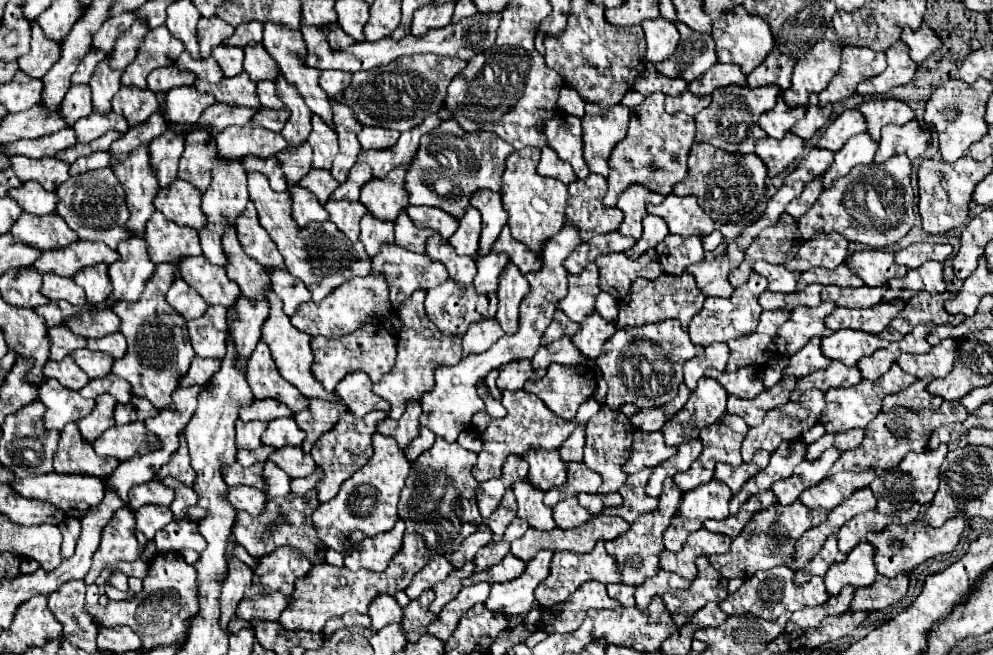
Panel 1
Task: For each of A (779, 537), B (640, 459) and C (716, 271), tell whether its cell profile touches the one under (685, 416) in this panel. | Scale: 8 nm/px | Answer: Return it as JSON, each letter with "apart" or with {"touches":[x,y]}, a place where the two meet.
{"A":"apart","B":{"touches":[664,440]},"C":"apart"}

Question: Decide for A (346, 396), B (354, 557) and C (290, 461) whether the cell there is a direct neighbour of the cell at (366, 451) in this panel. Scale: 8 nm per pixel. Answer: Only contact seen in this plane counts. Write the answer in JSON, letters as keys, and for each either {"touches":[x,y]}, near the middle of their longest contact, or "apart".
{"A":{"touches":[366,413]},"B":"apart","C":{"touches":[312,458]}}

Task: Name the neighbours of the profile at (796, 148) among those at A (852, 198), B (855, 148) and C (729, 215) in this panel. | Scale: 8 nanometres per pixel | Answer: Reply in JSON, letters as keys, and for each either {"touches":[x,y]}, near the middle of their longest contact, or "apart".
{"A":"apart","B":"apart","C":{"touches":[762,162]}}

